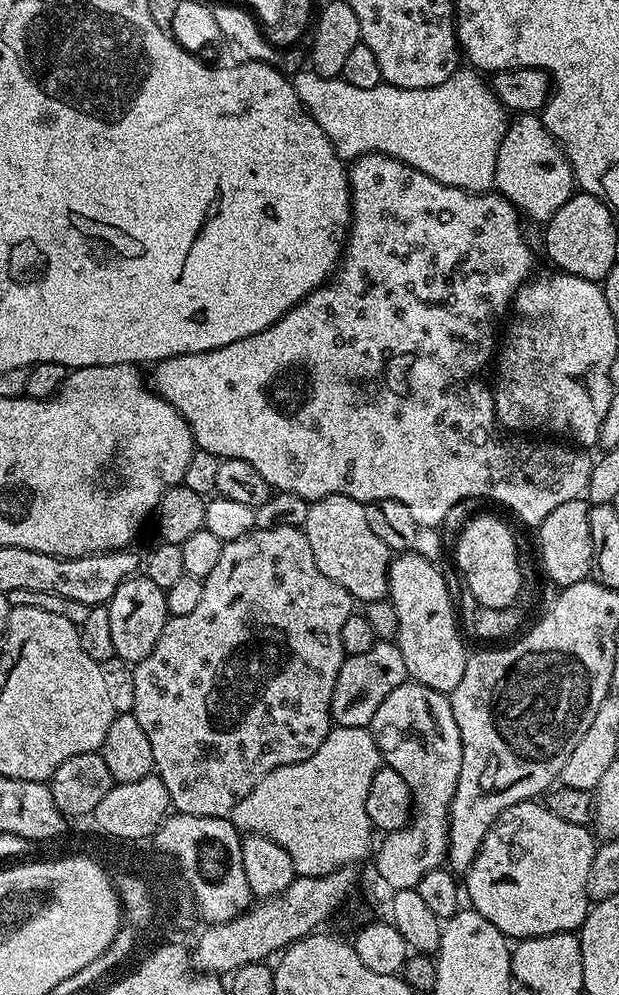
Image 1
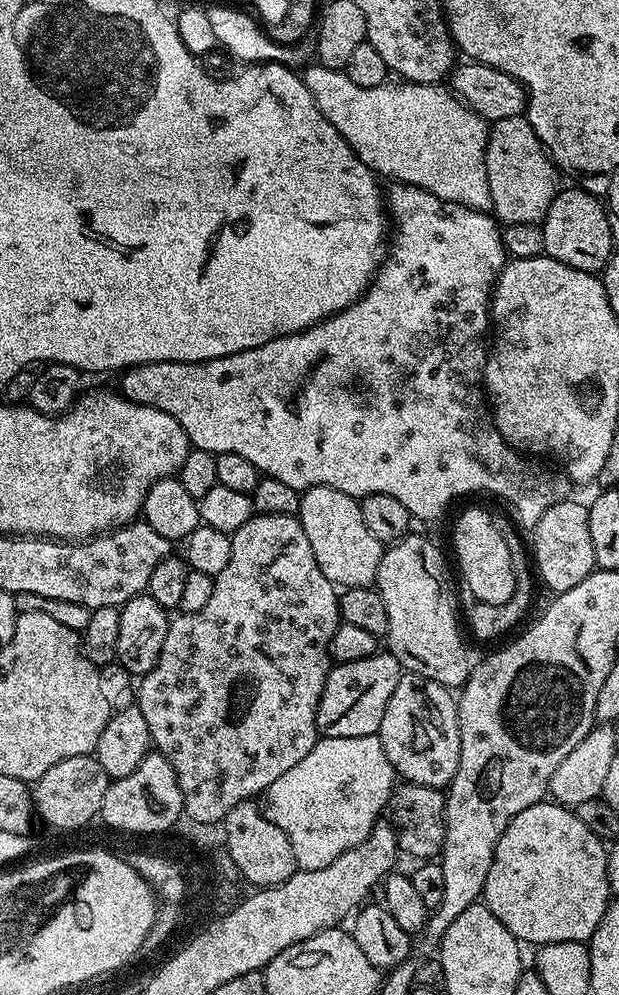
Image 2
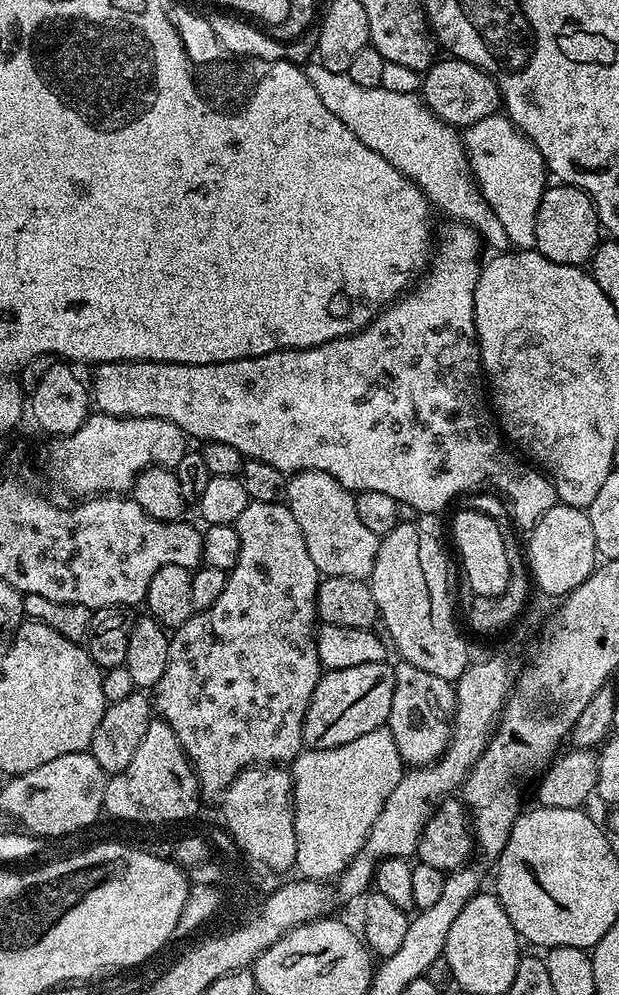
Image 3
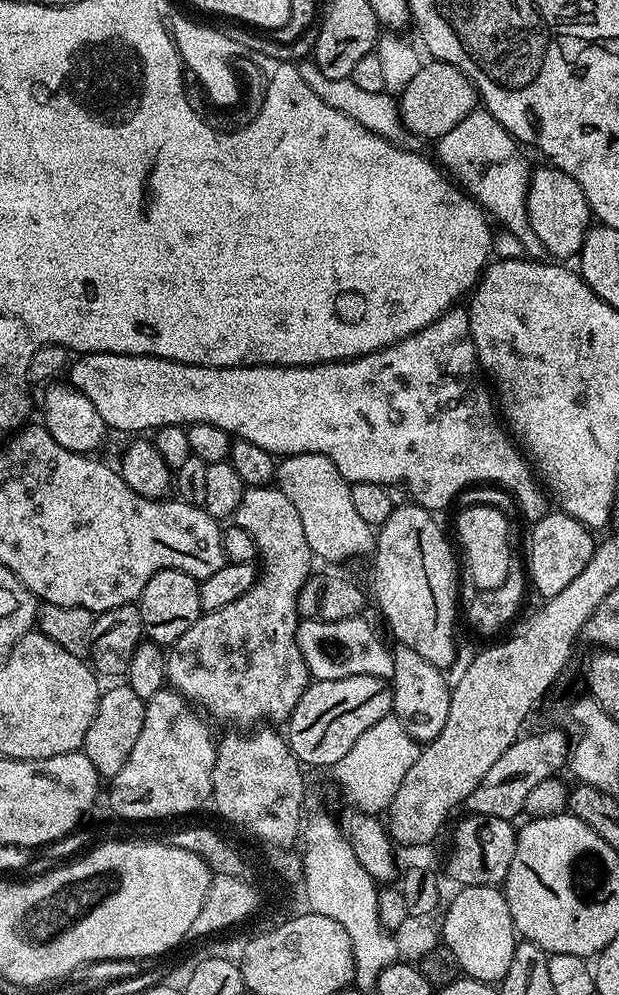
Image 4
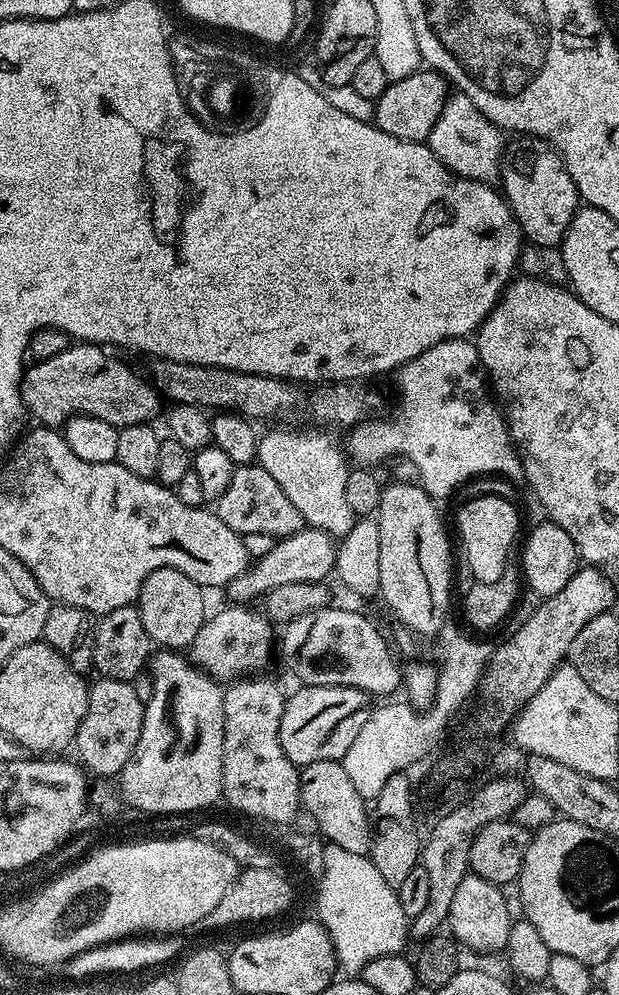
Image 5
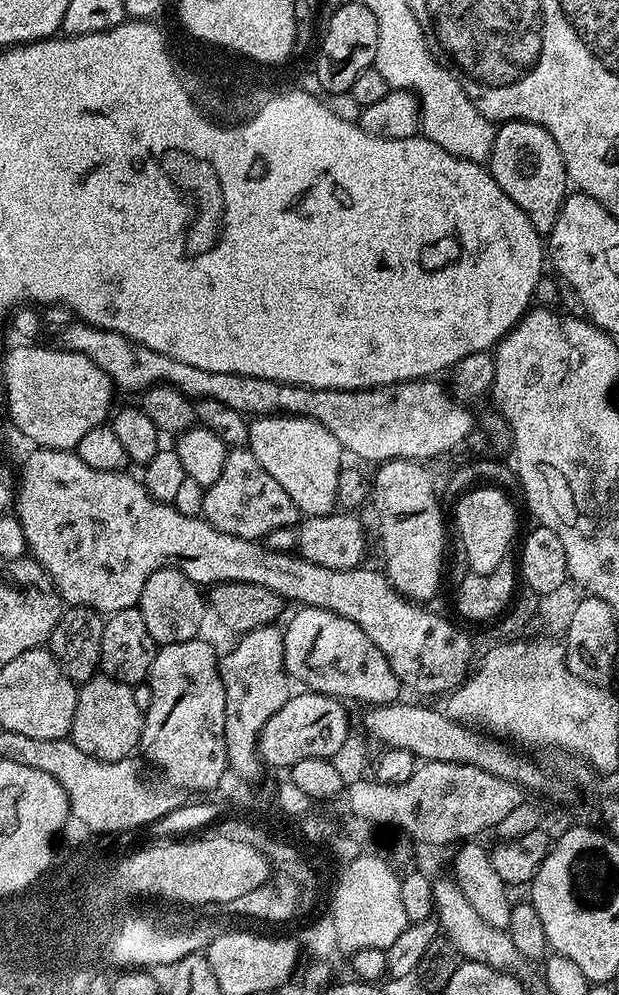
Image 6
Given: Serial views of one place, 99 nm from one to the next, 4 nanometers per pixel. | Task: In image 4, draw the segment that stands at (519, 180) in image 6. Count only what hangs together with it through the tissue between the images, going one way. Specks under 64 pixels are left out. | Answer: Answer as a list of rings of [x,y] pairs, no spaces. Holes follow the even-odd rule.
[[[551,166],[543,167],[533,167],[528,177],[528,221],[549,257],[575,257],[588,233],[593,219],[592,210],[586,202],[586,194],[582,194],[582,186],[578,186],[578,182],[570,178],[570,174]]]

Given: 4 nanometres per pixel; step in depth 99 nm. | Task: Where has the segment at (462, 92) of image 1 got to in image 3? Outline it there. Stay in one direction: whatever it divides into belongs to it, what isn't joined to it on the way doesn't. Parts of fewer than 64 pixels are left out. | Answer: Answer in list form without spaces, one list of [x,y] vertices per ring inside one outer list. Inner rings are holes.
[[[312,62],[306,68],[310,86],[322,98],[322,106],[354,133],[362,146],[370,146],[374,154],[382,154],[390,166],[394,166],[406,178],[410,178],[424,191],[433,205],[445,212],[445,217],[456,222],[471,224],[481,241],[497,253],[509,251],[506,229],[498,222],[498,214],[490,210],[486,198],[482,198],[480,187],[468,167],[468,152],[464,148],[461,133],[439,120],[424,105],[423,99],[412,92],[395,92],[389,86],[367,88],[350,82],[343,72],[326,70],[319,62]]]

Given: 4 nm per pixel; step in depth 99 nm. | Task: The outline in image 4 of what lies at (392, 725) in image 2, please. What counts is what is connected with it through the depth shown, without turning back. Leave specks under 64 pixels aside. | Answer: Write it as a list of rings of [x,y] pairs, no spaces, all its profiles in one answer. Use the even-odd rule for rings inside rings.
[[[396,644],[392,648],[392,657],[394,658],[394,674],[390,681],[392,712],[396,719],[402,722],[402,726],[406,730],[406,734],[410,734],[410,738],[414,738],[418,742],[438,738],[438,734],[442,734],[442,726],[446,726],[446,714],[450,710],[450,698],[452,697],[447,675],[441,669],[430,666],[430,662],[426,662],[426,658],[421,658],[417,652],[410,650],[405,644]]]

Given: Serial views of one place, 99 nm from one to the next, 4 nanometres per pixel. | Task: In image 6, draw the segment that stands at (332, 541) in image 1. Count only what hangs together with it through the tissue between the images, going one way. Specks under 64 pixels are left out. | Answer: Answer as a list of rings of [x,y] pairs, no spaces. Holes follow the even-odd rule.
[[[257,416],[249,423],[246,447],[305,517],[329,516],[337,511],[342,449],[326,426],[301,416]]]

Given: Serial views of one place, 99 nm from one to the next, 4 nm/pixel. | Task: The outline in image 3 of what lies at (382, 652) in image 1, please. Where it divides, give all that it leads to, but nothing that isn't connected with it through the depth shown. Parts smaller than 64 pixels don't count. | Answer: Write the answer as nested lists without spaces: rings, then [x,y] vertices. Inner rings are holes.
[[[384,660],[365,662],[362,666],[346,666],[346,670],[328,670],[320,677],[317,688],[310,698],[306,718],[302,726],[304,748],[330,750],[370,730],[385,727],[390,714],[390,702],[394,702],[395,667]]]

